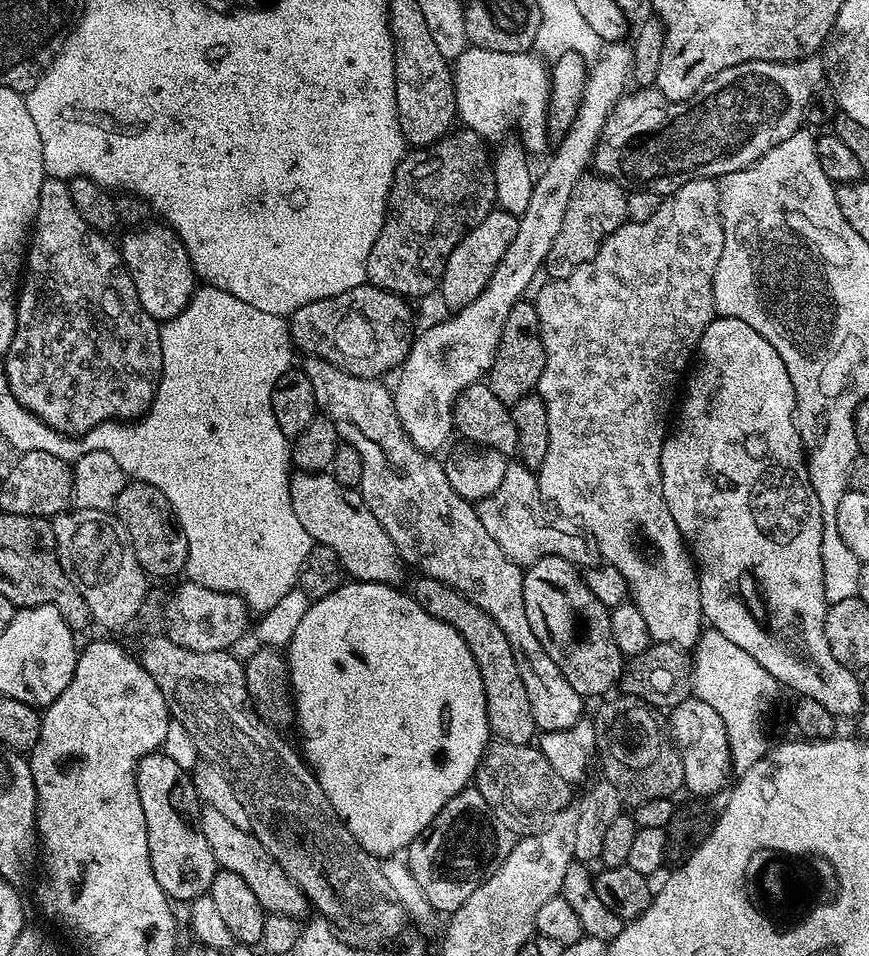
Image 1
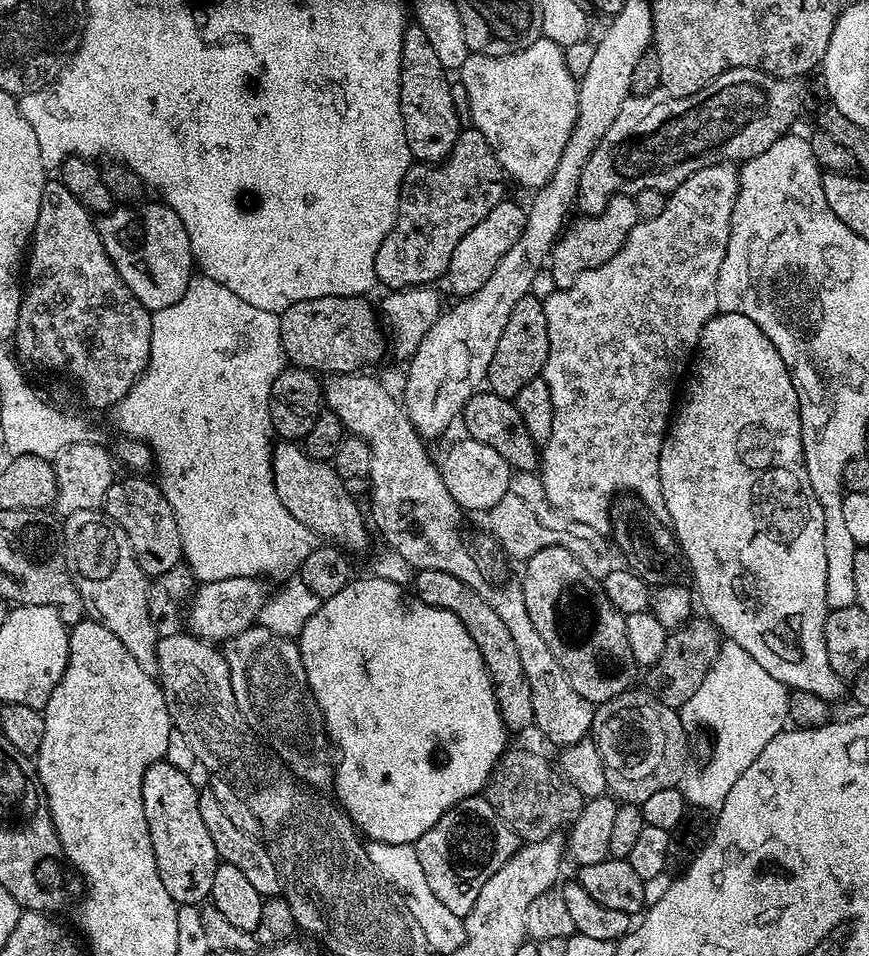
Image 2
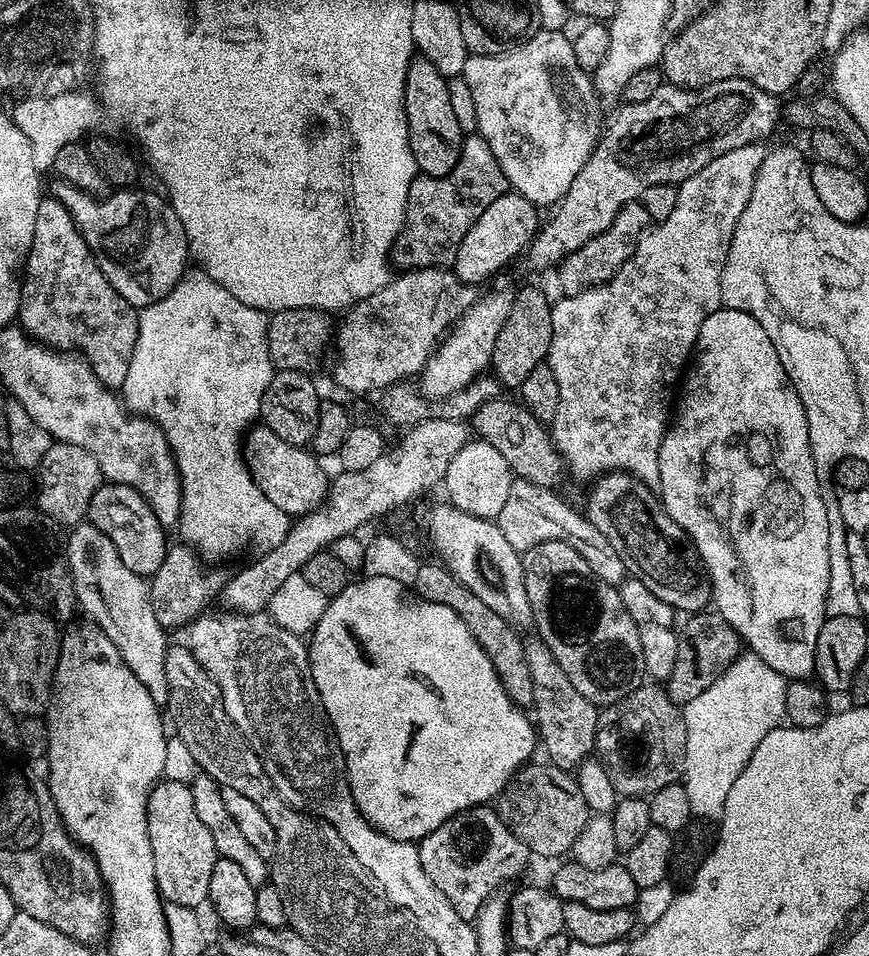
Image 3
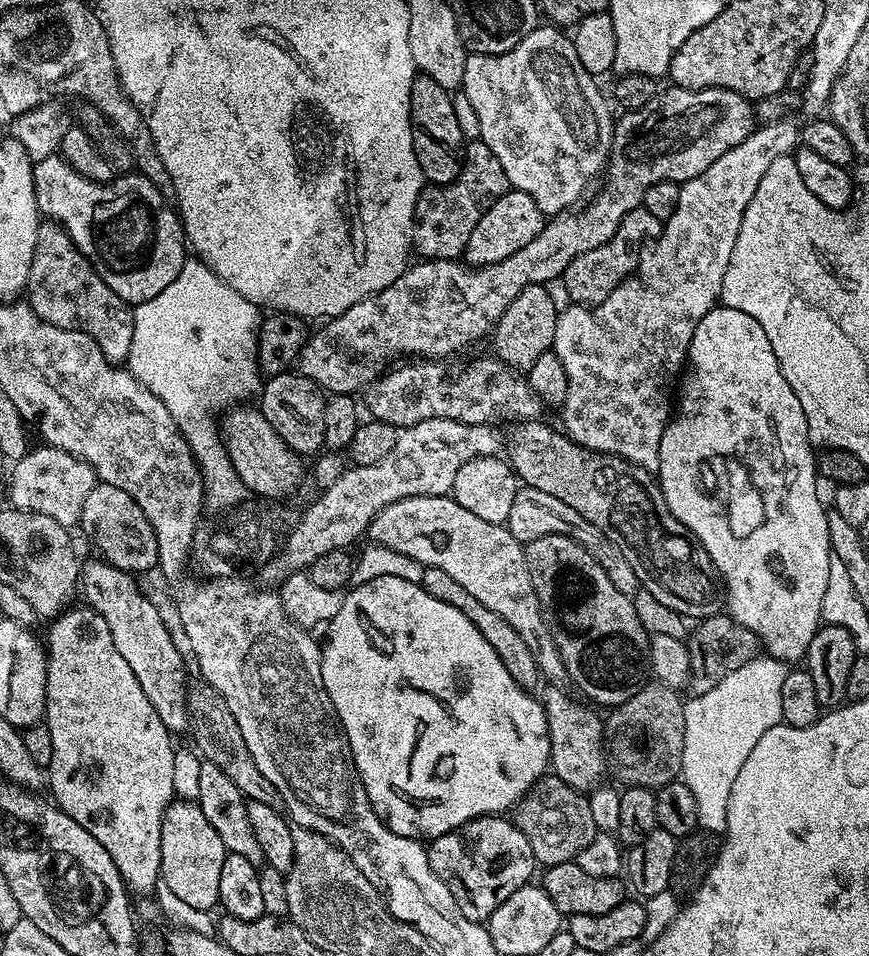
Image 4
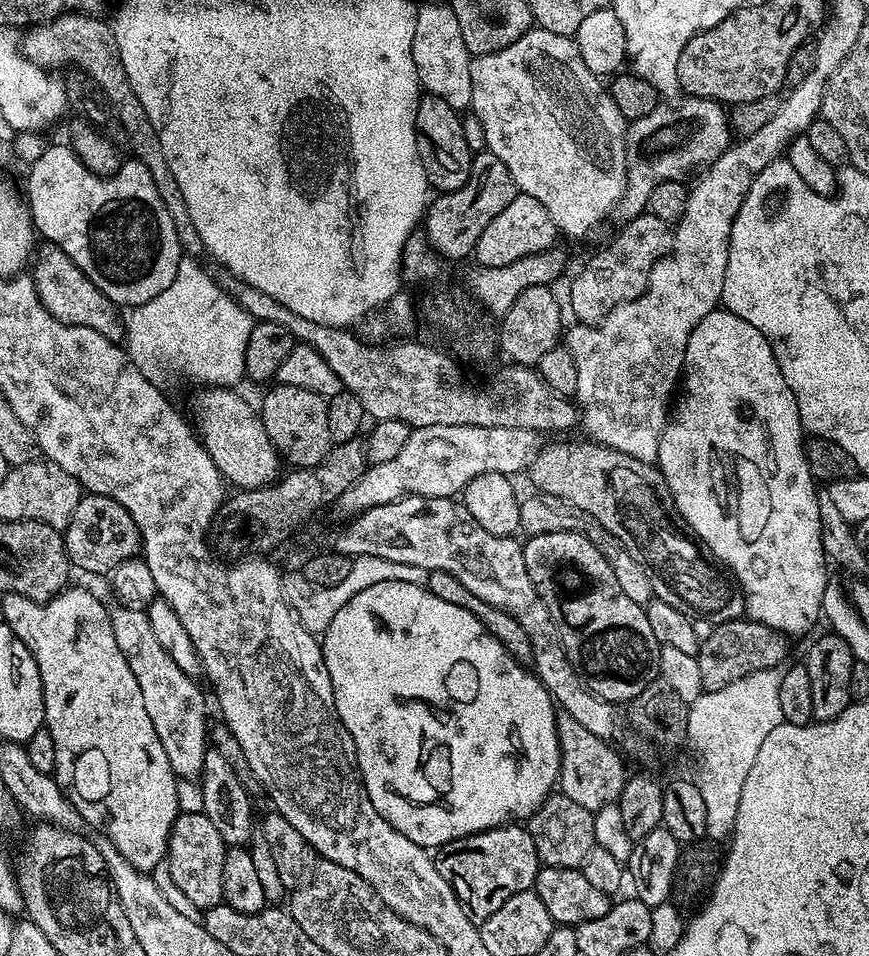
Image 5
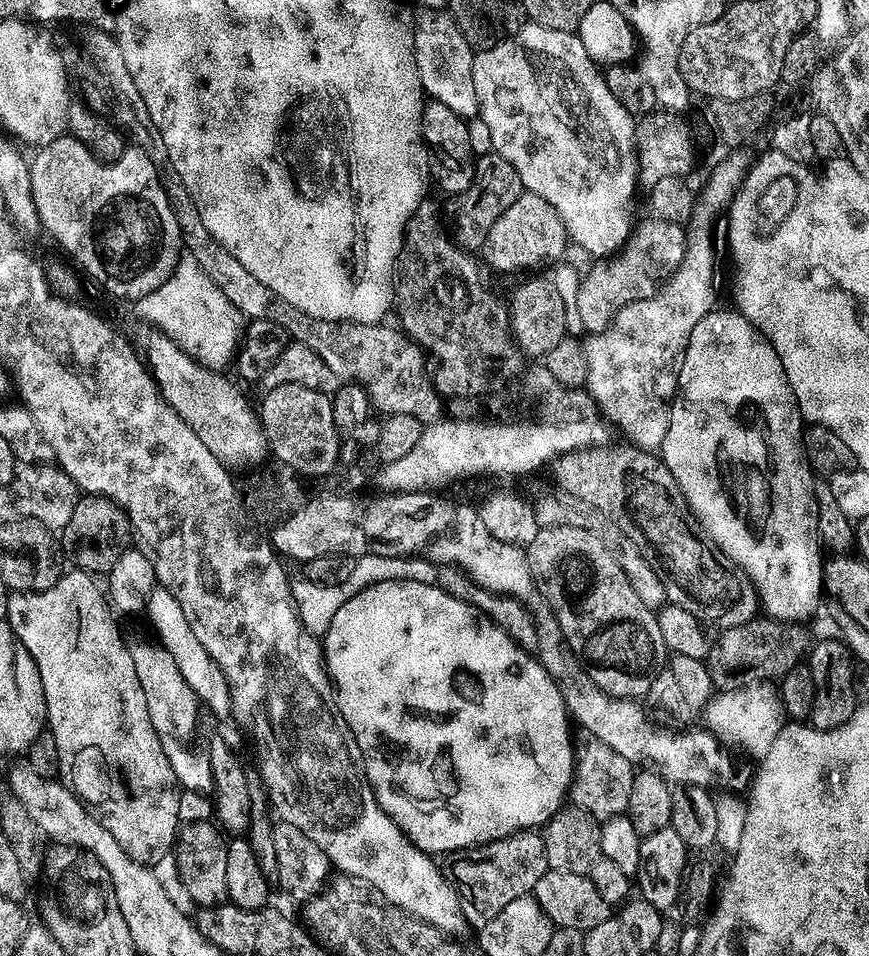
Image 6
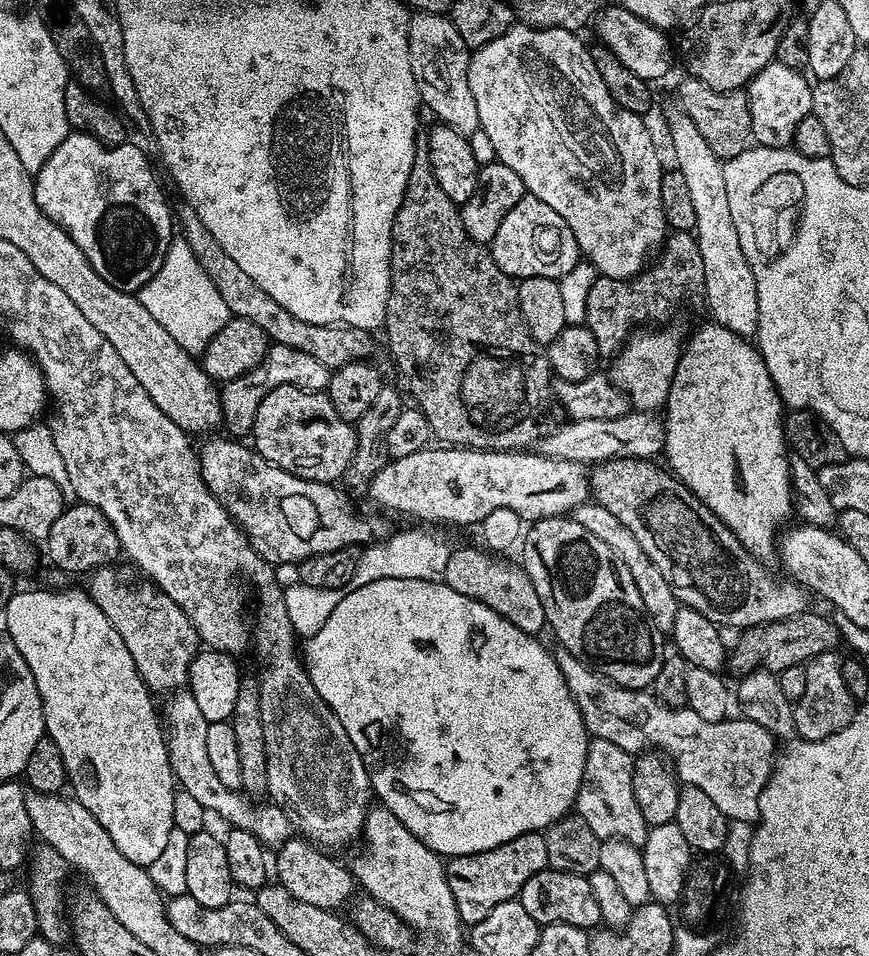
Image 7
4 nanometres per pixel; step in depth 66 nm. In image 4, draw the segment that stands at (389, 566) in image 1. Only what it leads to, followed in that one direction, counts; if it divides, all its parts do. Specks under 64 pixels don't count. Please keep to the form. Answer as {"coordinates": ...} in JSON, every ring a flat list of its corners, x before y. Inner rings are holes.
{"coordinates":[[237,406,231,409,222,420,222,443,238,478,242,478,249,493,257,492,268,500,280,500,299,490,304,480,305,461,294,450,290,450,282,438,278,438,278,430,266,422,259,407]]}

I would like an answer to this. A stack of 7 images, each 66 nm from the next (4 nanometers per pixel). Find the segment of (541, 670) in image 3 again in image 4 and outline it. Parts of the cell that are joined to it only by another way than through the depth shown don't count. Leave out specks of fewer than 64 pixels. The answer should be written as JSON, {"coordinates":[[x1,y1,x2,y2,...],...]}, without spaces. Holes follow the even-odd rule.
{"coordinates":[[548,686,542,695,546,726,550,734,551,775,558,777,576,792,591,793,606,776,606,735,600,720,587,703,560,686],[572,696,573,697,572,697],[576,700,577,701,576,701],[584,703,584,704,579,704],[588,708,589,709,588,709],[600,780,600,781,599,781]]}

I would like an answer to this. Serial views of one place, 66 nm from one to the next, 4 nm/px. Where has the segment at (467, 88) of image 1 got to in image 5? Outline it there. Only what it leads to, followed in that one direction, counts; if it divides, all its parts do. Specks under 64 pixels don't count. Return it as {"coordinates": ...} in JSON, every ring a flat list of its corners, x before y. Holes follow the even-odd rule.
{"coordinates":[[539,26,533,27,526,34,522,34,522,38,518,38,518,42,514,42,494,54,475,57,470,70,470,78,472,79,471,111,482,122,486,134,487,151,498,154,498,158,502,158,502,162,506,162,506,170,510,170,510,176,514,178,517,189,523,195,538,198,538,202,542,202,542,206,546,206,546,210,554,218,557,229,563,235,565,232,568,236,584,236,591,228,598,227,607,216,611,217,615,213,616,203,622,198,624,187,628,185,628,158,630,155,627,138,628,124,618,110,618,106,614,106,609,89,605,85,604,88,600,85,603,84,601,77,590,71,586,62,582,60,582,54,578,52,578,46,573,37,550,34,550,30]]}

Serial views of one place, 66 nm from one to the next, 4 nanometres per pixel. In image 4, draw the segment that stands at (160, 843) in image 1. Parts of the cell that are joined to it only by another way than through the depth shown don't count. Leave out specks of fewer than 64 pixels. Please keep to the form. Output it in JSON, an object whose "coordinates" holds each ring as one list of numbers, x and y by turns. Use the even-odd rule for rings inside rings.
{"coordinates":[[173,799,162,818,162,862,160,880,182,902,194,910,211,913,220,902,218,881,222,875,222,862,226,849,218,830,206,822,199,804,194,800]]}

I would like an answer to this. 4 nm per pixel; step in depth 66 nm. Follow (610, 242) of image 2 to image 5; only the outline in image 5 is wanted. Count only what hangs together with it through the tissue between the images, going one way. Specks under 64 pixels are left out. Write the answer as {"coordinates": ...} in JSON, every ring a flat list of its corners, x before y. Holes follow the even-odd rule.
{"coordinates":[[647,210,641,212,639,216,627,221,621,228,624,229,610,244,606,245,601,252,594,253,585,262,584,269,572,276,574,314,581,324,599,324,618,305,630,302,642,295,648,289,648,275,652,273,653,266,672,251,673,225,669,221,658,218,652,212]]}

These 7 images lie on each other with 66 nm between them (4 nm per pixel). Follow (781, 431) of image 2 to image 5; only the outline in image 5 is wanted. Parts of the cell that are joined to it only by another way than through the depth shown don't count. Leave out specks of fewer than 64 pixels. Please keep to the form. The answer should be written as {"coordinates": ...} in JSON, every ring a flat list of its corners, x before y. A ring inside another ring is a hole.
{"coordinates":[[717,310,706,314,698,326,690,334,690,342,686,346,684,371,682,373,682,391,679,393,674,407,670,412,670,419,664,426,664,432,658,442,658,454,655,463,670,486,670,492,676,503,676,508,682,518,694,530,696,539,712,553,713,557,734,577,737,585,744,591,744,607,747,619,757,620,770,626,775,632,783,632,789,638,800,636,808,632,821,619,822,598,826,586,830,582,824,547,822,546,822,522,820,521,821,497,816,497,817,481,812,479,808,460,804,456,806,433,800,426,800,411,798,402,794,398,794,390,786,386,786,378,782,378,782,370,776,361,774,350,770,342,750,326,738,314,727,310]]}

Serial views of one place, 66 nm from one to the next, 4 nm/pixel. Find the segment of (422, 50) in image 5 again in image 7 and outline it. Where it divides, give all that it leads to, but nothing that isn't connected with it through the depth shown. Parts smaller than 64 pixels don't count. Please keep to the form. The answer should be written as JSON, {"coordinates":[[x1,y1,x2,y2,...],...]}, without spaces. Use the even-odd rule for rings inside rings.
{"coordinates":[[413,11,408,18,408,49,420,99,436,115,435,119,469,137,479,129,478,106,470,94,468,57,470,50,462,42,462,34,447,15,438,12]]}

